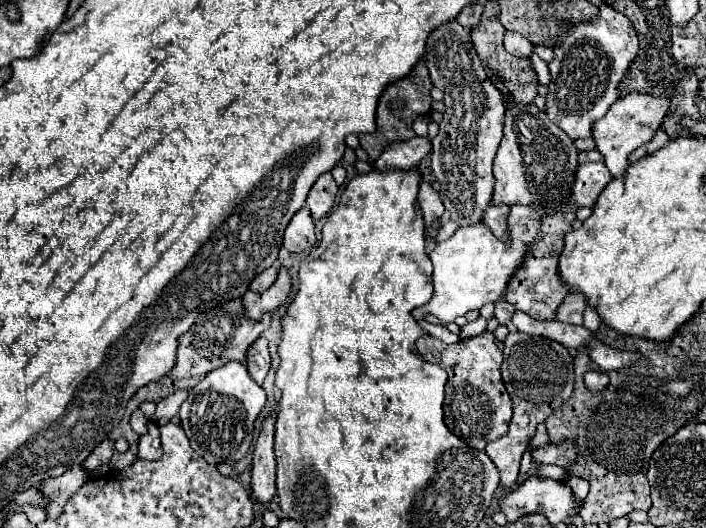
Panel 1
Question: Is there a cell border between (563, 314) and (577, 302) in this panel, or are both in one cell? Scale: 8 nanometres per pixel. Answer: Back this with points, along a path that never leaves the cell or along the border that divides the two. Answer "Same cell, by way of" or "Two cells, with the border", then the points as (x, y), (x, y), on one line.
Same cell, by way of (569, 307)

